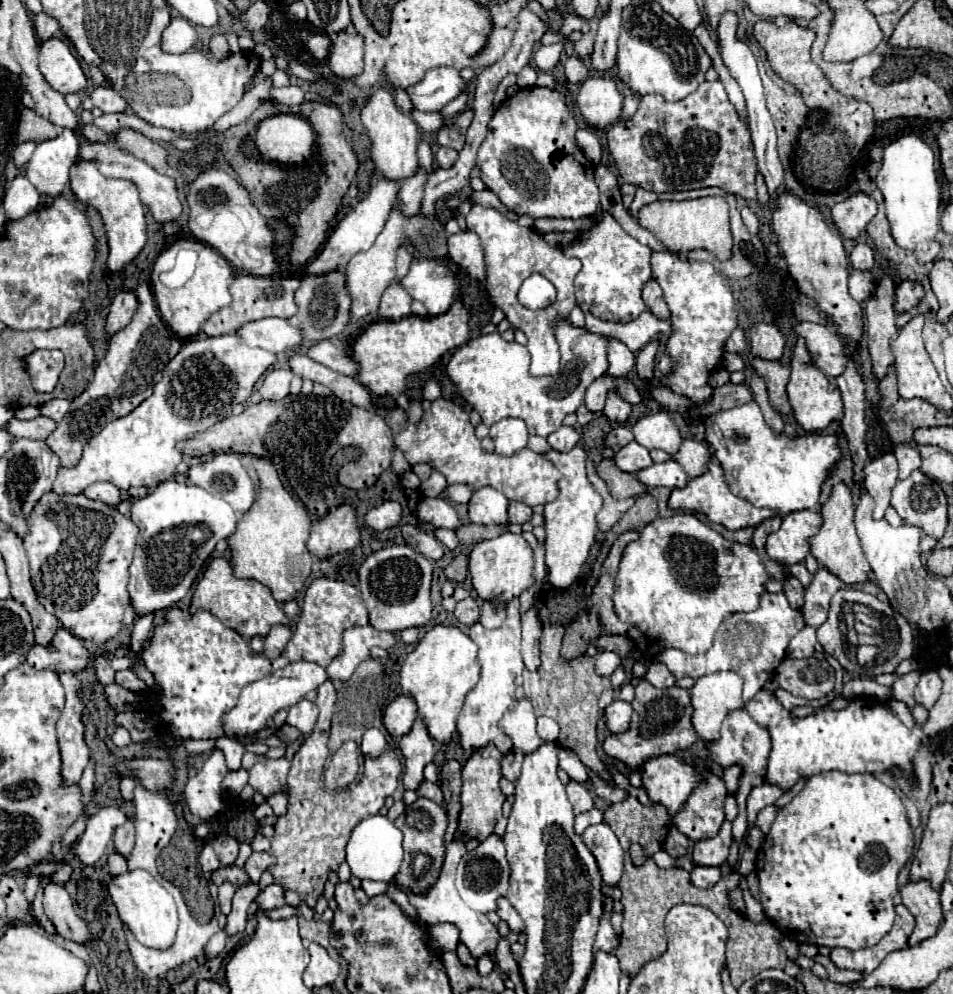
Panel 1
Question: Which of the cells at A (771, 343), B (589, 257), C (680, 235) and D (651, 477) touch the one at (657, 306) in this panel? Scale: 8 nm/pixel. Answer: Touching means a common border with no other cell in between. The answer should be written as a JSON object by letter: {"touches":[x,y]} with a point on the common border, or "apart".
{"A":"apart","B":{"touches":[642,291]},"C":"apart","D":"apart"}

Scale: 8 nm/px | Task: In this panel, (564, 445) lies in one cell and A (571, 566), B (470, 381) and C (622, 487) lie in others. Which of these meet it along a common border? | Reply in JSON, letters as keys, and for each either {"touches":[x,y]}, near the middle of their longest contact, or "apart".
{"A":{"touches":[563,451]},"B":{"touches":[555,430]},"C":"apart"}

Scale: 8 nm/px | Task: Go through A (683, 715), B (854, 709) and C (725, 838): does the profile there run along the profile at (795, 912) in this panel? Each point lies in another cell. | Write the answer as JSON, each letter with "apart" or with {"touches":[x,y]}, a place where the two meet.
{"A":"apart","B":{"touches":[844,772]},"C":"apart"}

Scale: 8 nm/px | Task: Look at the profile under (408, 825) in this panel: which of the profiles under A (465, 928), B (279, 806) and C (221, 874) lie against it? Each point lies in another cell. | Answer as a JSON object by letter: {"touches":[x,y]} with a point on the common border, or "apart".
{"A":{"touches":[436,879]},"B":"apart","C":"apart"}

